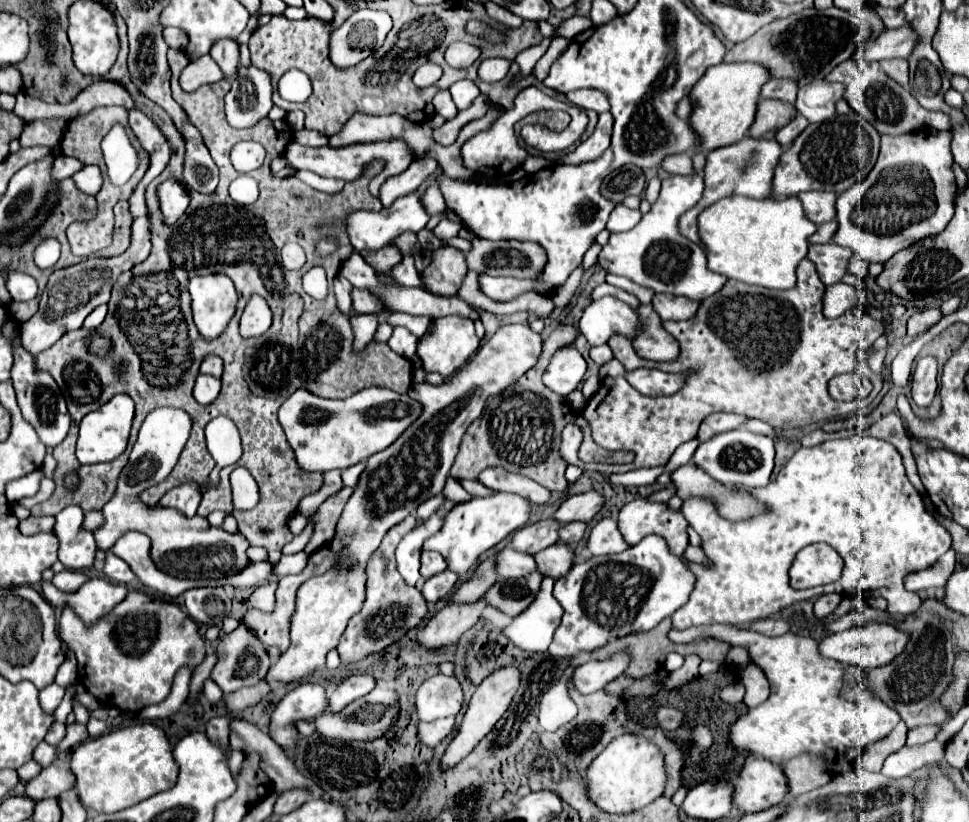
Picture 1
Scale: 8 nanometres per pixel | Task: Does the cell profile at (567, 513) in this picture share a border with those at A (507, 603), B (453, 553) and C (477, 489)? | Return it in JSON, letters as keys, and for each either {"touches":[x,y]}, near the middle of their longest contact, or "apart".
{"A":"apart","B":"apart","C":"apart"}

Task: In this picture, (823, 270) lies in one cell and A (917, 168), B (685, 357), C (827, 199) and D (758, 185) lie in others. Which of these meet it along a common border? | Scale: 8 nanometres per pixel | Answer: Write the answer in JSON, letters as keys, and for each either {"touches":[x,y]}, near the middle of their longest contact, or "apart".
{"A":{"touches":[844,247]},"B":{"touches":[817,272]},"C":"apart","D":"apart"}

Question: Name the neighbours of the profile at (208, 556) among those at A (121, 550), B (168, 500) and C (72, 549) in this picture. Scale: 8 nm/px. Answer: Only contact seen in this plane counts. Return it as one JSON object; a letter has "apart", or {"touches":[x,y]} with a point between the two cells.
{"A":{"touches":[150,552]},"B":{"touches":[179,511]},"C":{"touches":[94,539]}}

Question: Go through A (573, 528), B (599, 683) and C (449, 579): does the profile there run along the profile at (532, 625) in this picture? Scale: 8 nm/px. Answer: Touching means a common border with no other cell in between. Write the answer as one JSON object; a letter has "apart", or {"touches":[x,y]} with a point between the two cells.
{"A":"apart","B":"apart","C":"apart"}

